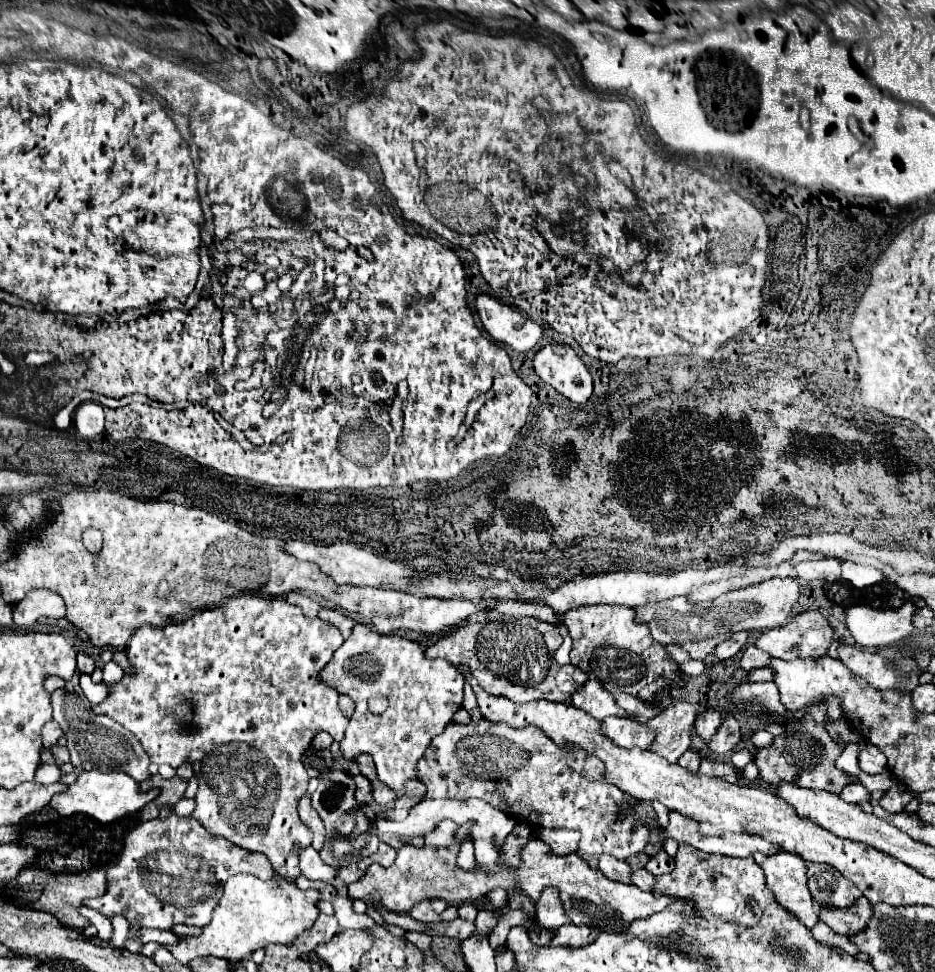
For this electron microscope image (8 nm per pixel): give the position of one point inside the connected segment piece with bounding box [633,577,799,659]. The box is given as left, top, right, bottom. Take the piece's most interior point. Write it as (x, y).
(695, 630)

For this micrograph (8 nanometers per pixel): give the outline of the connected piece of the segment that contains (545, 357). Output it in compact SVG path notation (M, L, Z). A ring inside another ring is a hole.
M545 345L533 359L535 373L573 403L585 403L593 395L593 377L583 359L569 345Z

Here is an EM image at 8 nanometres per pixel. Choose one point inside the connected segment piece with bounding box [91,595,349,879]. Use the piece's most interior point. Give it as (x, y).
(234, 691)

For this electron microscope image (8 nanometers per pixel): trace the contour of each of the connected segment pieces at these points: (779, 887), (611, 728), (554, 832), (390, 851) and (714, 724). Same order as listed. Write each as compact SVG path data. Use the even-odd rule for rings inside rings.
M781 851L773 857L755 853L753 859L763 869L767 879L767 889L773 891L775 901L793 913L807 929L813 929L813 925L819 921L817 909L813 917L813 899L807 889L807 869L801 857Z
M607 717L601 721L599 727L601 735L609 737L615 745L623 749L647 749L649 743L653 741L653 731L645 727L645 723L637 723L631 719L621 719L621 717Z
M539 829L535 837L547 843L553 855L569 855L577 851L577 843L579 843L579 833L569 829Z
M381 843L381 847L379 847L379 851L375 853L375 855L369 855L369 857L365 857L363 859L363 863L361 863L361 867L367 867L367 865L371 865L371 863L381 863L381 865L391 865L393 861L395 861L395 857L397 857L397 849L393 849L393 847L389 847L387 843Z
M709 711L709 715L701 715L701 719L697 719L697 723L695 723L697 735L705 743L711 741L711 737L717 733L719 727L721 727L721 715L717 711Z

